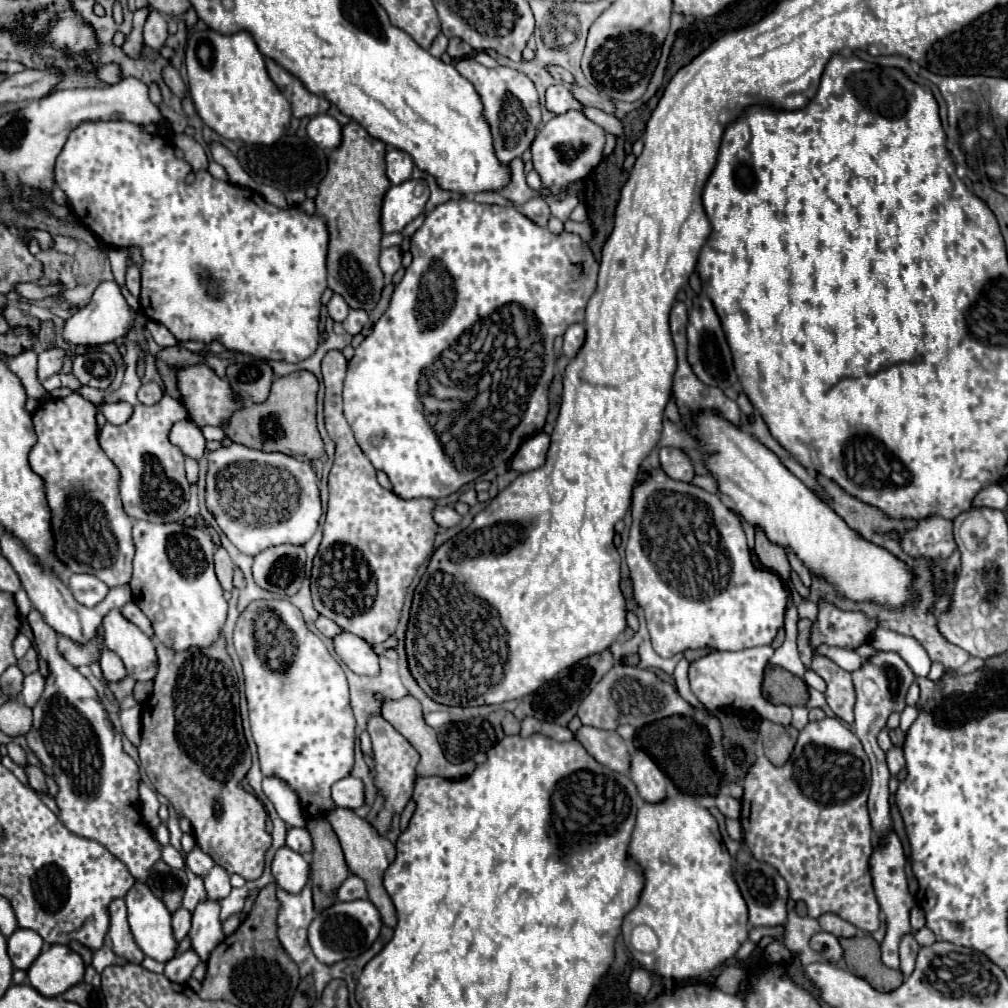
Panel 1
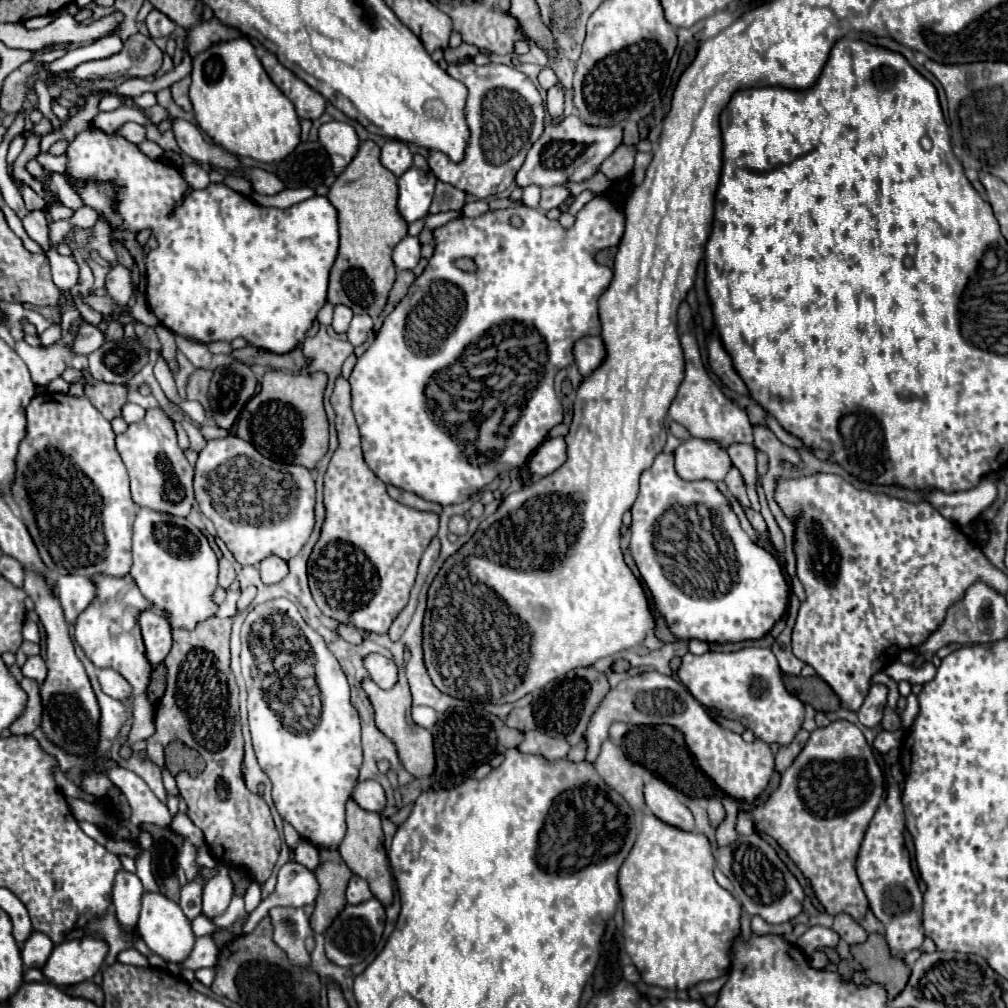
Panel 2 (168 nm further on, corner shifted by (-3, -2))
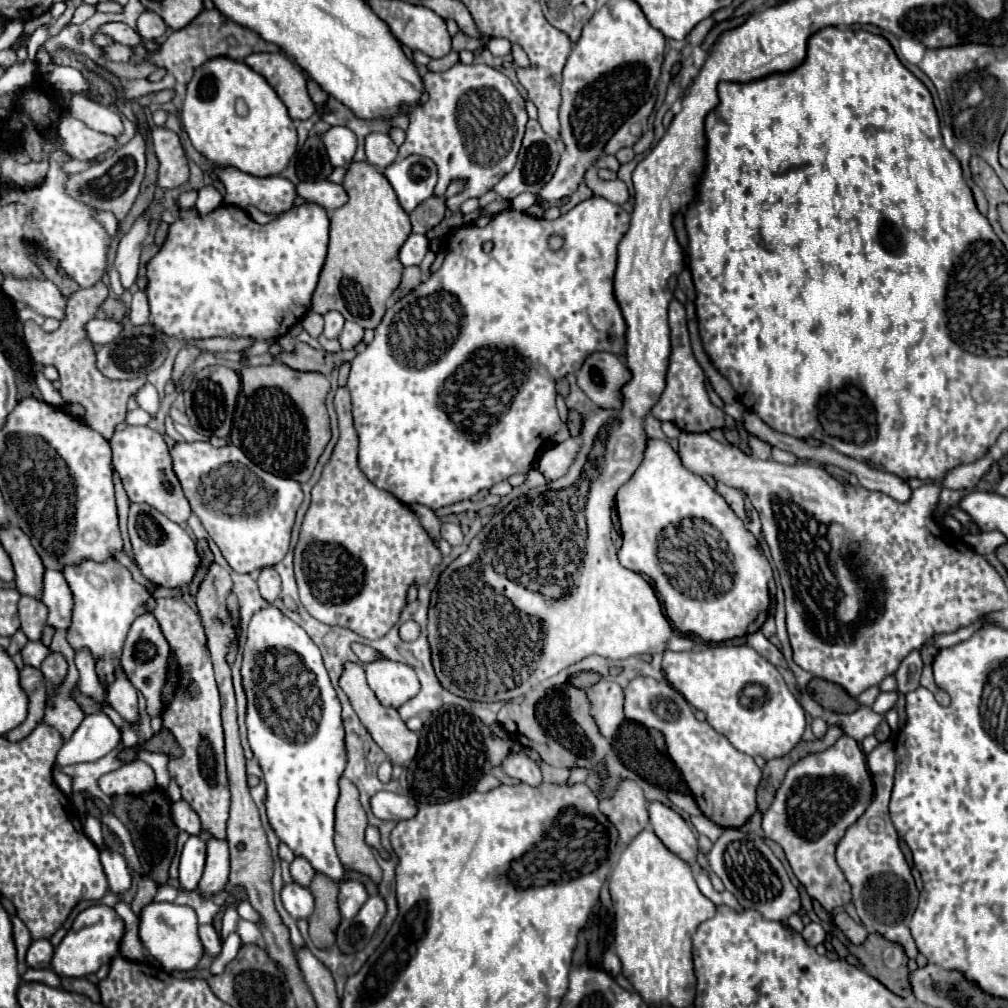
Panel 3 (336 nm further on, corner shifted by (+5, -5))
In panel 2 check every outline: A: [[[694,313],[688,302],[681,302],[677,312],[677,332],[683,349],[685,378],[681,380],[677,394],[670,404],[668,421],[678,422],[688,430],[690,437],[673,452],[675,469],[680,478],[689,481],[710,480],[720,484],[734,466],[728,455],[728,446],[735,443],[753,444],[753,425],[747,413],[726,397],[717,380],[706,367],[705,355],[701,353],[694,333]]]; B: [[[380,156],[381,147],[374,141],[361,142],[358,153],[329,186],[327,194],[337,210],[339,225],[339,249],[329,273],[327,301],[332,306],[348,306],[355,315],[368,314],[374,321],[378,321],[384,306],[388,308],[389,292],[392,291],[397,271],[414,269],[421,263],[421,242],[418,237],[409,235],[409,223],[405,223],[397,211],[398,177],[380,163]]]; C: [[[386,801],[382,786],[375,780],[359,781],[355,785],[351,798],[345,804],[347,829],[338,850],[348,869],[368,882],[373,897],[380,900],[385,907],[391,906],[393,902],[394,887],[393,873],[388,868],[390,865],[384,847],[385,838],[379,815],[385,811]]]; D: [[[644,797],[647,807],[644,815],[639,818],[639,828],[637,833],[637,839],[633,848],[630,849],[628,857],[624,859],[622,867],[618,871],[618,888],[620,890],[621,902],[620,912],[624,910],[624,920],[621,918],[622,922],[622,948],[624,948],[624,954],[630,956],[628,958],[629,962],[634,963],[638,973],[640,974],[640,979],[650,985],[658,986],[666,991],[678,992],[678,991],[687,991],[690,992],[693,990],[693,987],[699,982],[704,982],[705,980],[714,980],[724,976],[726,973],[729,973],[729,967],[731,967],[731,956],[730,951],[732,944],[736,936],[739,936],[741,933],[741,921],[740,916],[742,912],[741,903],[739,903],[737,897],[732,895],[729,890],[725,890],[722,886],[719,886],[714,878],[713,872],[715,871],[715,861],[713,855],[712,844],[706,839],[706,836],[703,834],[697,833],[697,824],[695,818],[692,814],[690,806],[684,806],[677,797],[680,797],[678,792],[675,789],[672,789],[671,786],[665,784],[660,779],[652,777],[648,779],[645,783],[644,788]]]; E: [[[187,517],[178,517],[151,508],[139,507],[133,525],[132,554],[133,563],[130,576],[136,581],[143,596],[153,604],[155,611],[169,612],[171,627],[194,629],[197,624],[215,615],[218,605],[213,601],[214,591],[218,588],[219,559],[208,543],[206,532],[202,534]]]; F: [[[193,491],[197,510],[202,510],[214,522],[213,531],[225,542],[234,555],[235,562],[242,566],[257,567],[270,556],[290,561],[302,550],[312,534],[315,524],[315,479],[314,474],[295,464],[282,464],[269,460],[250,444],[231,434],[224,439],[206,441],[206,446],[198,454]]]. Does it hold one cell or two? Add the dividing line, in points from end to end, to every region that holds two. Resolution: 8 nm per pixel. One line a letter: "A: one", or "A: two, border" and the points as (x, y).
A: two, border (691, 437), (715, 439), (726, 449)
B: two, border (409, 235), (406, 235), (392, 250), (391, 258), (397, 270)
C: two, border (351, 798), (361, 807), (379, 813)
D: two, border (647, 811), (649, 810), (666, 823), (683, 831), (696, 831)
E: one
F: one

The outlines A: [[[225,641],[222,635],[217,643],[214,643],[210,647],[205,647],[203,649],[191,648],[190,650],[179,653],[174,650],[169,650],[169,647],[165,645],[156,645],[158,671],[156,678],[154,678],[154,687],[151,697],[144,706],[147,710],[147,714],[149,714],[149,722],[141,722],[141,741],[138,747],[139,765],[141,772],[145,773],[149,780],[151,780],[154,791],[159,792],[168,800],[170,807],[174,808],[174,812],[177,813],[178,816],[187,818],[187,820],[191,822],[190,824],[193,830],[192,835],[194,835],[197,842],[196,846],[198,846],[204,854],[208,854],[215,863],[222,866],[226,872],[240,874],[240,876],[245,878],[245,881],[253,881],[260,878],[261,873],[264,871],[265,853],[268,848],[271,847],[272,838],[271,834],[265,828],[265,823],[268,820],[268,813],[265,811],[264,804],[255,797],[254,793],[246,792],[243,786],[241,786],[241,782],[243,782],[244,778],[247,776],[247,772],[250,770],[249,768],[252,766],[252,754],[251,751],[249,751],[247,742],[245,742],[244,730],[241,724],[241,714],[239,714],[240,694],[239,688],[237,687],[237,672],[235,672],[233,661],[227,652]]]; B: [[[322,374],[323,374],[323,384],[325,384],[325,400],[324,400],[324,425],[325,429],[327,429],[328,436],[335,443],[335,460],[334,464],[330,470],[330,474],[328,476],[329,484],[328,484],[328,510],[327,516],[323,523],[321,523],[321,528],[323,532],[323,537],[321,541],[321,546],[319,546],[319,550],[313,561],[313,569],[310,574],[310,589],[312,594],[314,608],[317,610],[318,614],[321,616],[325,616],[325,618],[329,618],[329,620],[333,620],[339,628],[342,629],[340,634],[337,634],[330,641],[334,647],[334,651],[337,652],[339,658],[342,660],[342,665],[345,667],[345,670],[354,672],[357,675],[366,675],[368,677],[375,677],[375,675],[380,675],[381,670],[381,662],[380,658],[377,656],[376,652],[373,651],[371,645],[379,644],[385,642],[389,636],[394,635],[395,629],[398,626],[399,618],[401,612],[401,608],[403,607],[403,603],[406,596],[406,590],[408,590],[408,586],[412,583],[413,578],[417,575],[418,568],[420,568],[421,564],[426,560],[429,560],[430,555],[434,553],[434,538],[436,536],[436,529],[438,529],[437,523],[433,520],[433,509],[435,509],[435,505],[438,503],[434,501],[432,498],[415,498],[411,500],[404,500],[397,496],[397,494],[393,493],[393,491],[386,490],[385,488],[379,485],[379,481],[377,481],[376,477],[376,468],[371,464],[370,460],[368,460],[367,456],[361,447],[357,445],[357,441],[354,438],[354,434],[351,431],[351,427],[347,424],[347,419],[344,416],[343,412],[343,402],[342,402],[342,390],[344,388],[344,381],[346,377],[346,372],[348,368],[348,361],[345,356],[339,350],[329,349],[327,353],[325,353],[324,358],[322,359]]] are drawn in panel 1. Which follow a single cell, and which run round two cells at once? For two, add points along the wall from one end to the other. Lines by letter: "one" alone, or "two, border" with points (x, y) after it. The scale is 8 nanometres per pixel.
A: one
B: two, border (342, 631), (351, 631), (370, 645)

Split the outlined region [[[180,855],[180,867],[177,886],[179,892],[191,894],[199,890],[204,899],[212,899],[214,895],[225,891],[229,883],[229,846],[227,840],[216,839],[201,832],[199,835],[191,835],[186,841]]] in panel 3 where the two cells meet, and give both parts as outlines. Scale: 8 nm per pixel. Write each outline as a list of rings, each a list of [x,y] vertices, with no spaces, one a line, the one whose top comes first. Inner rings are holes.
[[[205,832],[198,836],[206,842],[207,856],[197,889],[202,898],[210,900],[220,891],[227,889],[230,873],[229,846],[227,840],[213,838]]]
[[[191,835],[180,855],[180,867],[177,886],[179,892],[191,894],[196,891],[205,869],[207,856],[206,842],[198,835]]]

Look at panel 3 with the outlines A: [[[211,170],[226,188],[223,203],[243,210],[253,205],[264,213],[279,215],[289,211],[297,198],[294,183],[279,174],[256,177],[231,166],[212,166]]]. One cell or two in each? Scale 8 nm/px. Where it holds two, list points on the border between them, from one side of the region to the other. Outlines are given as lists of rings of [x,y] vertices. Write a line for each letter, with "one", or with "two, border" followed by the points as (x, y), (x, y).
A: one

